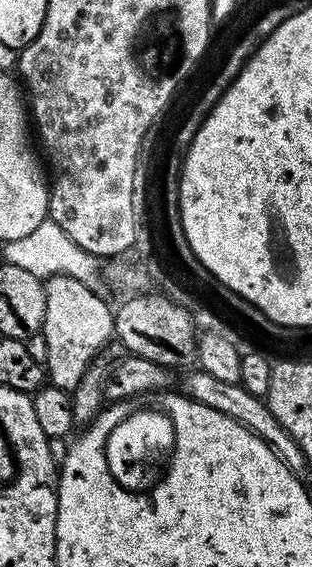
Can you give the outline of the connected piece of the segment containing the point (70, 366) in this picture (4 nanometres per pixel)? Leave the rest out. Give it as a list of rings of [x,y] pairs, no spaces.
[[[57,276],[47,282],[46,319],[42,330],[48,344],[45,374],[49,384],[71,393],[80,383],[89,363],[95,359],[110,337],[114,313],[95,289],[84,286],[68,276]]]

